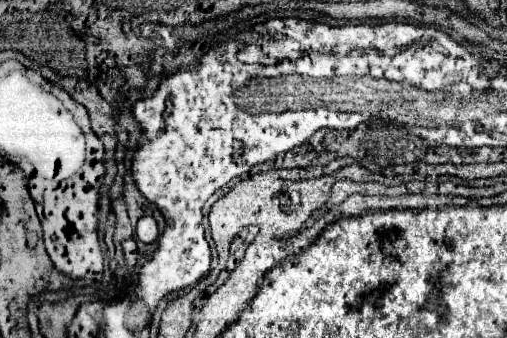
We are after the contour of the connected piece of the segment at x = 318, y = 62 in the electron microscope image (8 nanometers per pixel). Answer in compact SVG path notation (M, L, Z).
M286 17L286 19L270 19L270 21L266 21L266 23L262 23L262 25L258 25L258 27L254 27L252 31L246 31L246 33L242 33L242 35L238 35L238 39L230 39L230 41L222 41L220 45L214 45L214 47L210 47L210 49L206 49L204 53L202 53L202 57L198 59L198 63L196 65L190 65L190 67L186 67L186 69L178 69L176 73L172 73L170 77L166 77L166 79L162 79L160 81L160 85L158 85L158 89L154 91L154 95L152 97L148 97L148 99L142 99L142 101L136 101L134 105L132 105L132 117L134 117L134 121L140 125L140 129L142 129L142 135L140 135L140 139L138 139L138 147L136 147L136 151L134 151L134 155L132 155L132 179L134 179L134 183L136 183L136 189L152 203L152 205L156 205L156 209L160 209L160 213L164 215L164 219L166 219L166 227L164 227L164 231L162 231L162 235L158 237L158 249L154 251L154 255L150 257L150 261L146 261L142 267L140 267L140 271L138 271L138 285L136 285L136 295L146 303L150 312L155 311L155 305L165 299L168 295L173 292L177 292L182 290L182 287L190 287L190 285L194 285L194 283L198 283L208 271L210 271L210 247L208 247L208 241L204 239L204 227L202 227L202 207L204 207L204 203L206 203L206 199L216 191L216 189L220 189L220 187L224 187L226 183L230 183L232 179L236 179L240 173L248 173L256 163L262 163L262 161L266 161L266 159L272 159L272 157L276 157L276 155L280 155L280 153L286 153L288 149L292 149L292 147L296 147L296 145L302 145L306 139L308 139L308 133L314 133L314 131L318 131L322 128L330 128L330 129L350 129L358 126L362 123L362 119L358 119L353 113L342 113L337 111L329 111L325 108L318 109L296 109L296 111L282 111L282 113L270 113L265 112L258 115L250 115L250 113L246 113L246 111L242 111L236 103L234 103L234 93L248 81L248 79L256 79L256 77L280 77L280 75L310 75L310 77L314 77L316 79L326 78L330 79L330 77L341 76L338 73L348 73L348 71L344 71L346 69L346 65L342 63L342 71L338 69L336 71L336 65L332 65L332 55L348 55L348 53L366 53L366 51L376 51L376 47L380 47L380 39L388 39L388 35L396 35L396 23L382 23L381 25L370 25L370 33L368 33L368 27L366 27L366 31L362 31L362 45L364 45L364 41L366 43L370 43L370 49L366 47L362 47L362 49L352 49L352 43L354 43L354 25L346 25L342 27L333 27L330 25L324 25L324 23L318 23L318 21L306 21L306 19L298 19L298 17Z

